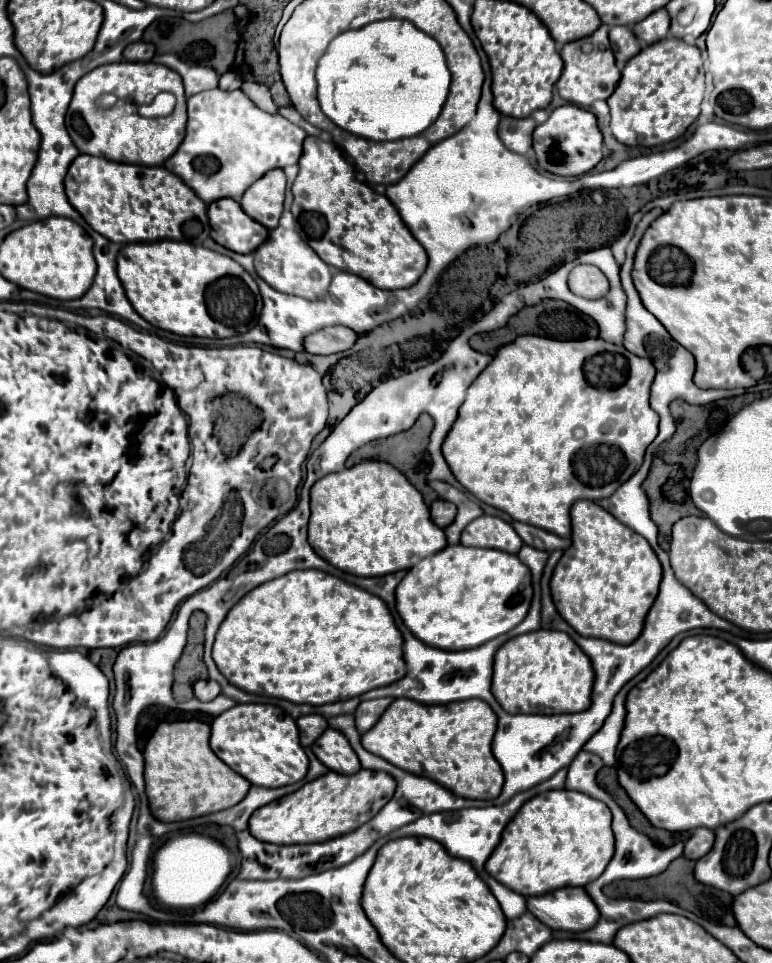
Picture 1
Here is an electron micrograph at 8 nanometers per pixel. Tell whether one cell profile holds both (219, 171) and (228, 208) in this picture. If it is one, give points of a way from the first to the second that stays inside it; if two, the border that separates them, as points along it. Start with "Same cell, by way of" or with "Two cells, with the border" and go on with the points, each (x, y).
Two cells, with the border (208, 205), (211, 205), (211, 202), (215, 202), (215, 200), (220, 200), (221, 198), (234, 198), (236, 201), (240, 201)

